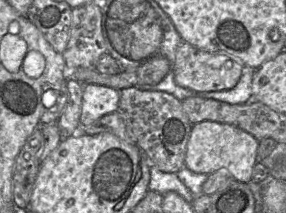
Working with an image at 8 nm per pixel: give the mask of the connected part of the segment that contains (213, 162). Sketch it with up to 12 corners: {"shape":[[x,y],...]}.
{"shape":[[226,123],[192,125],[184,167],[249,183],[259,141]]}

